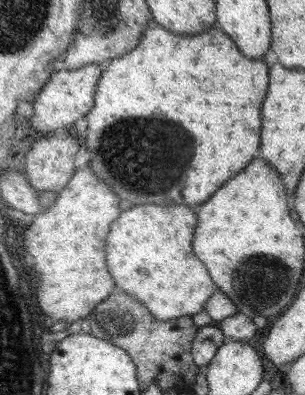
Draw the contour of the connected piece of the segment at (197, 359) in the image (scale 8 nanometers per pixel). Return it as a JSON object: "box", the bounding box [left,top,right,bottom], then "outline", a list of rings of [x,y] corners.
{"box":[191,323,228,370],"outline":[[[211,323],[198,328],[194,341],[192,341],[191,356],[194,363],[204,370],[208,363],[212,361],[216,350],[228,339],[222,333],[222,330]]]}

